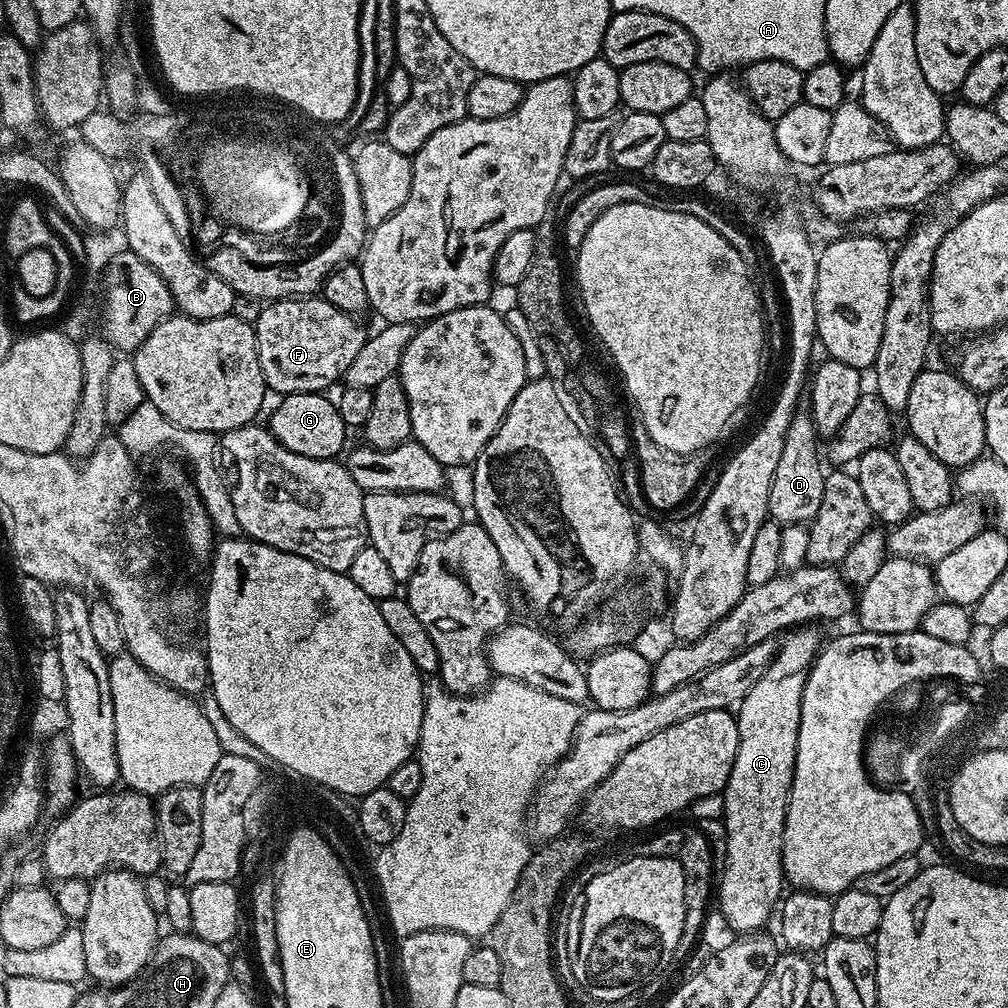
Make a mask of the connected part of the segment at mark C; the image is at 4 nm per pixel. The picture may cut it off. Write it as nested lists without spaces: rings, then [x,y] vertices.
[[[796,626],[779,641],[776,656],[770,666],[754,682],[754,686],[744,695],[738,705],[736,725],[738,726],[738,754],[730,770],[730,778],[722,793],[724,813],[722,819],[726,826],[726,858],[722,862],[724,873],[718,876],[718,896],[720,892],[720,912],[724,920],[736,934],[752,934],[768,919],[773,919],[782,893],[786,888],[784,867],[782,866],[782,842],[788,813],[788,795],[792,789],[792,779],[796,769],[796,751],[798,750],[798,730],[800,729],[800,711],[804,683],[808,681],[808,669],[811,668],[817,652],[822,647],[822,639],[812,626]]]

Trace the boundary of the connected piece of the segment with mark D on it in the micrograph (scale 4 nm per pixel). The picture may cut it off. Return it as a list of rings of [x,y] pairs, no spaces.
[[[804,408],[797,409],[791,418],[786,441],[782,446],[782,456],[778,458],[771,480],[768,512],[769,517],[777,523],[783,525],[809,523],[822,504],[826,474],[818,458],[815,440],[818,440],[818,433],[811,413]]]

